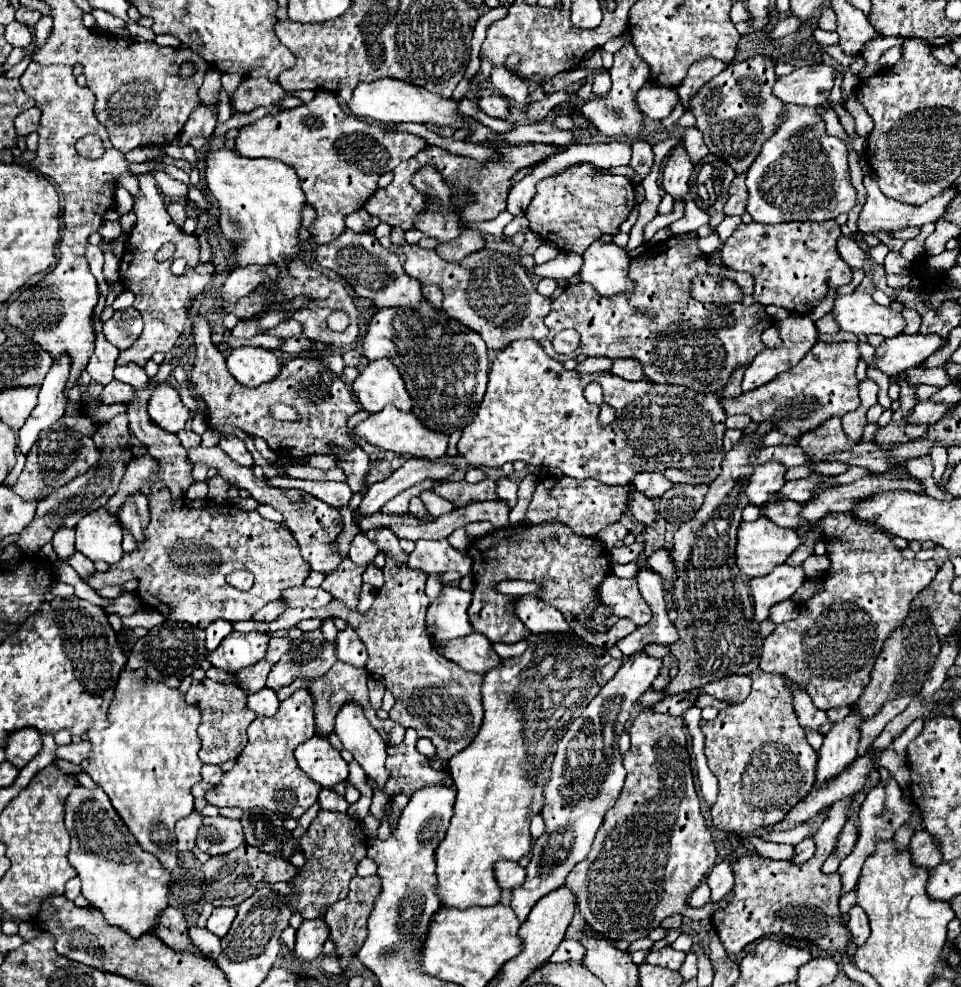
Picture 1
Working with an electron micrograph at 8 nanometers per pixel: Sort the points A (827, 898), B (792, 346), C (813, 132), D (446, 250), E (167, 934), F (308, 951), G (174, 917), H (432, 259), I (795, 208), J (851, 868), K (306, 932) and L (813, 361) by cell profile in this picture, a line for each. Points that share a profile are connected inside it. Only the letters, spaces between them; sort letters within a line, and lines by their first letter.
A
B
C I
D
E G
F K
H
J
L

